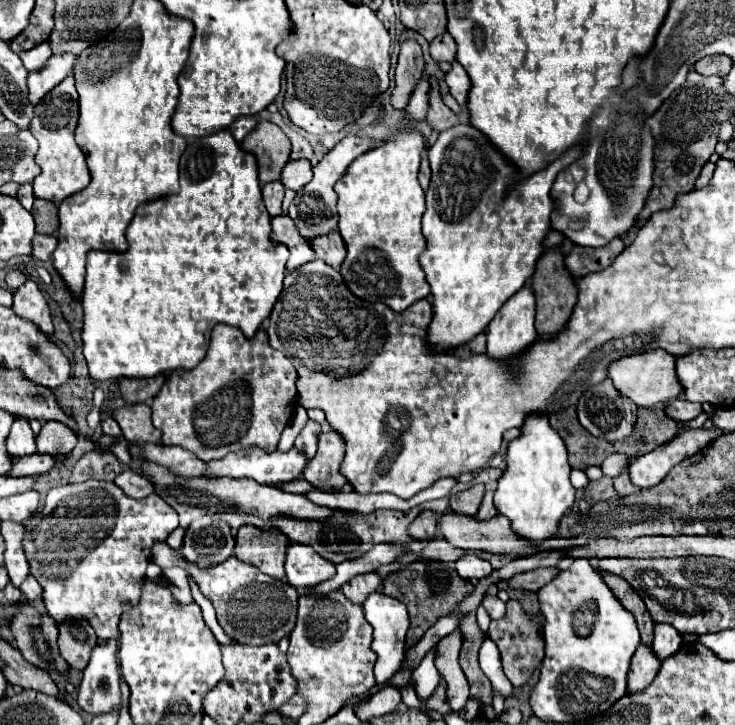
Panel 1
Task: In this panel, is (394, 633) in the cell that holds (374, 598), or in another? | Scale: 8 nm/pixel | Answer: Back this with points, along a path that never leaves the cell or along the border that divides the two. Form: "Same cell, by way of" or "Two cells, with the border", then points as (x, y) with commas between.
Same cell, by way of (377, 612)

